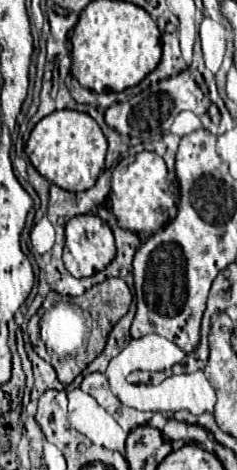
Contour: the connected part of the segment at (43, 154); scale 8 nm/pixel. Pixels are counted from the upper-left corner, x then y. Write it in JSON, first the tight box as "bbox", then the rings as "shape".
{"bbox":[25,111,107,191],"shape":[[[53,111],[51,115],[43,117],[35,129],[31,131],[31,137],[25,147],[27,157],[31,159],[33,167],[53,185],[65,189],[65,191],[87,191],[95,185],[99,173],[105,165],[105,153],[107,153],[107,139],[101,131],[101,127],[91,119],[87,113],[79,111]]]}

